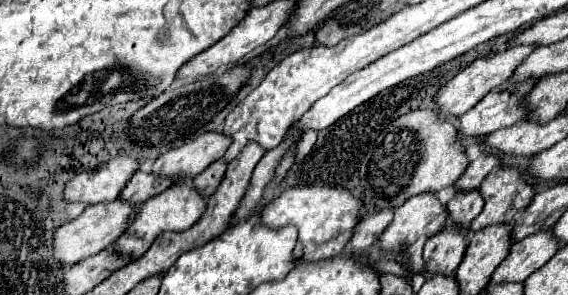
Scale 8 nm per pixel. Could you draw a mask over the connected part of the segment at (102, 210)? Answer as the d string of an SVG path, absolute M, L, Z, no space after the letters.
M124 201L98 203L98 205L86 207L74 221L66 221L64 225L60 225L54 231L54 239L52 239L54 259L60 265L74 265L82 259L92 257L92 255L100 253L102 249L110 247L120 237L120 233L126 229L126 221L132 215L132 211L134 211L134 207Z

